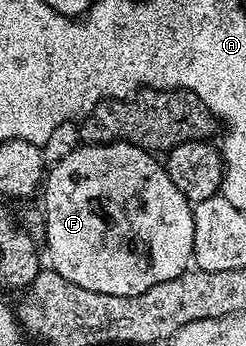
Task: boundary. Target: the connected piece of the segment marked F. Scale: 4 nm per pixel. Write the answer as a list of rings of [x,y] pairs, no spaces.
[[[87,143],[80,145],[72,153],[68,153],[68,157],[64,157],[60,162],[53,164],[47,170],[44,176],[44,186],[41,188],[40,196],[42,195],[42,211],[46,214],[46,249],[44,245],[44,255],[50,258],[49,266],[53,268],[60,276],[66,277],[68,281],[72,281],[75,285],[80,285],[83,289],[96,290],[98,293],[104,294],[120,294],[120,295],[134,295],[143,294],[145,290],[152,288],[152,285],[159,285],[162,281],[169,281],[172,278],[180,275],[183,271],[191,266],[194,257],[194,208],[191,203],[184,197],[184,193],[180,193],[180,189],[176,189],[176,185],[172,185],[172,177],[168,177],[165,166],[161,162],[158,163],[153,154],[145,151],[143,147],[137,147],[131,143]]]

